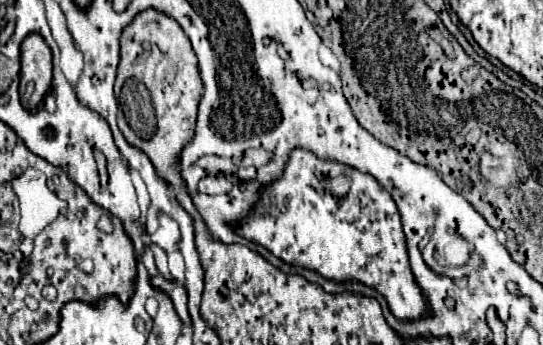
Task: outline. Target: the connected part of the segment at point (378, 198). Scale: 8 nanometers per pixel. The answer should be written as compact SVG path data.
M294 150L282 178L266 190L272 212L246 220L238 234L262 244L288 264L316 270L336 282L358 280L376 288L386 296L390 310L400 320L422 318L426 314L426 298L410 272L406 238L394 200L372 176L358 170L348 170L348 192L336 196L324 182L324 178L334 176L338 176L336 166L318 160L312 152Z

